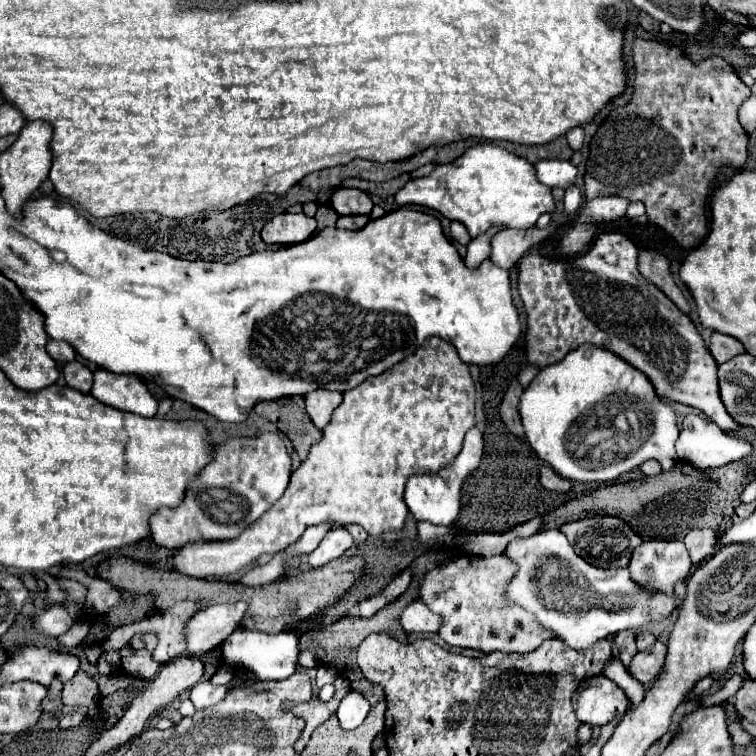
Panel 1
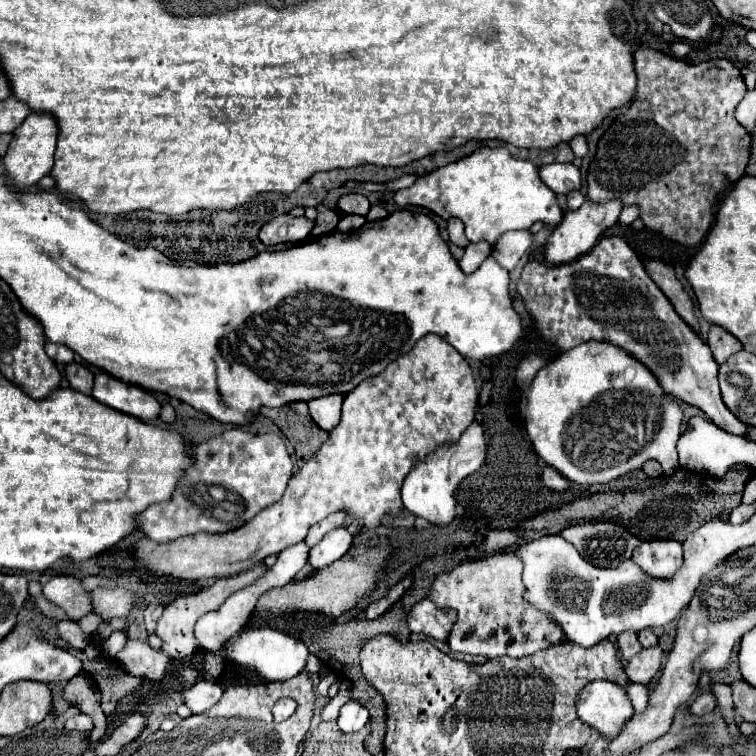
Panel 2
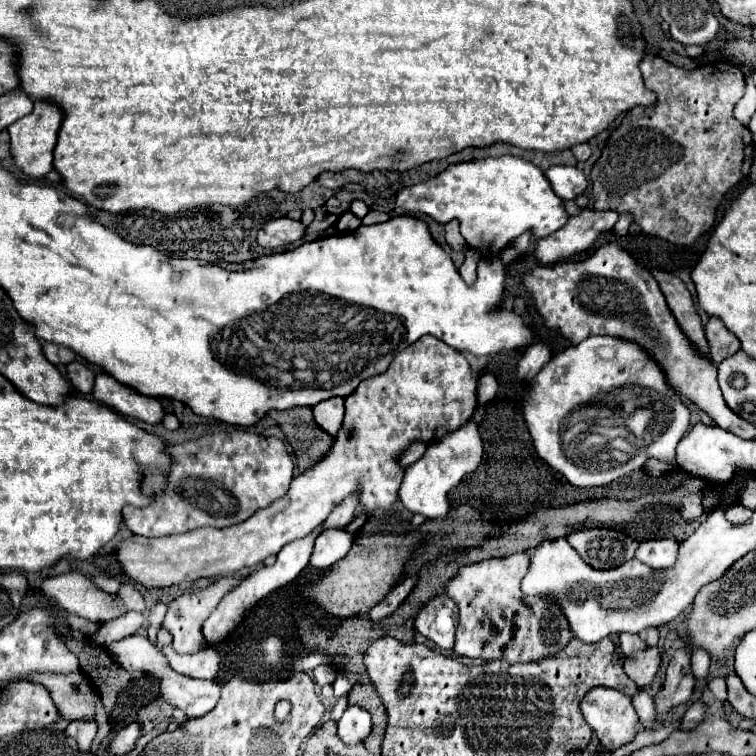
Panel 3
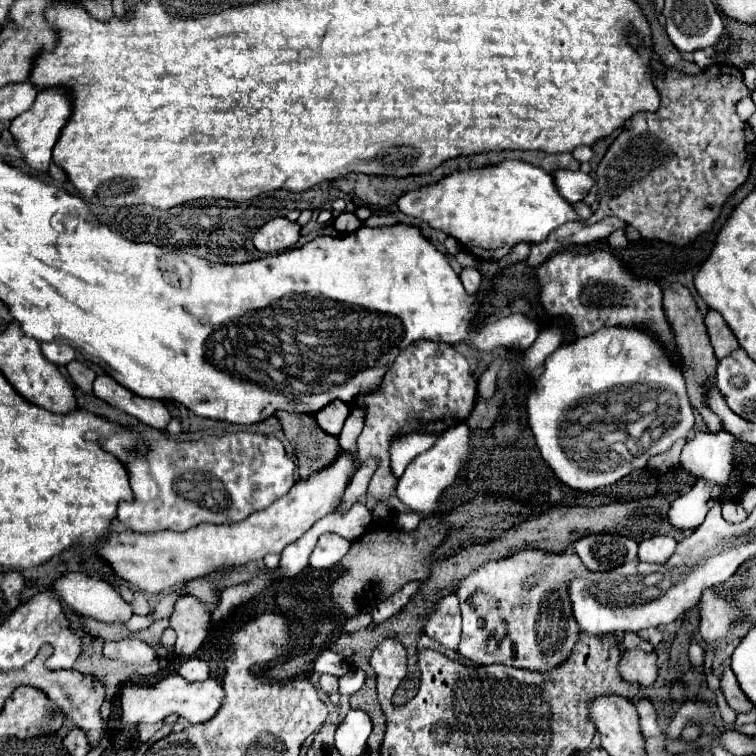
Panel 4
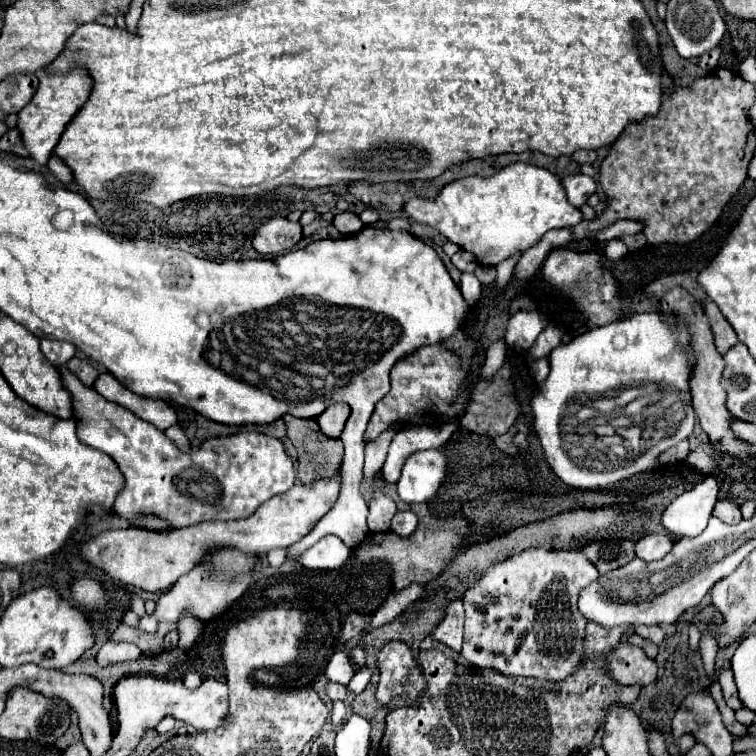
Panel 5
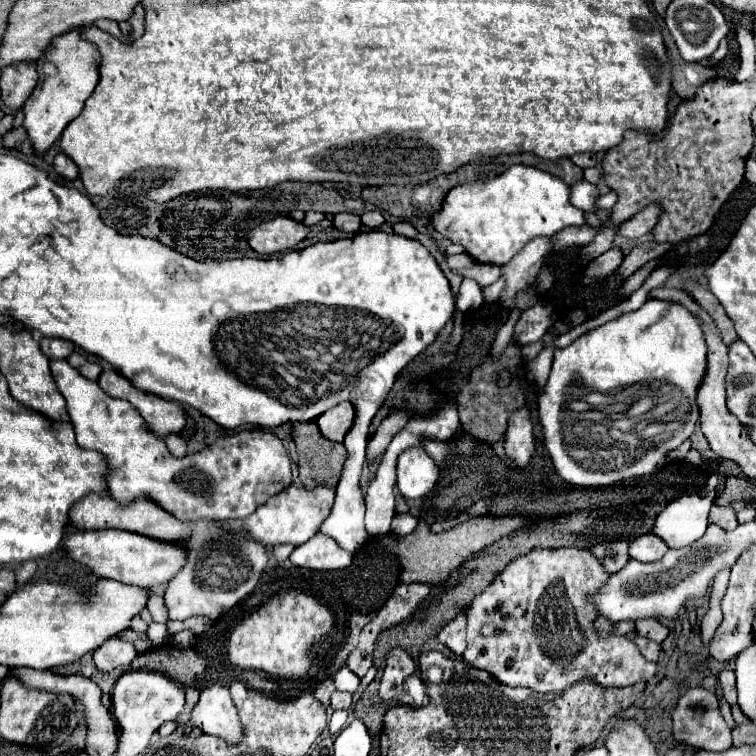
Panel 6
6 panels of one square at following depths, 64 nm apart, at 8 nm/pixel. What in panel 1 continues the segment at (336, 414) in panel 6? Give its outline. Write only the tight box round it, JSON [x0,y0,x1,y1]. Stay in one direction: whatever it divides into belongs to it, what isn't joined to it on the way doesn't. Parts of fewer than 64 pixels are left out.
[306,388,342,428]

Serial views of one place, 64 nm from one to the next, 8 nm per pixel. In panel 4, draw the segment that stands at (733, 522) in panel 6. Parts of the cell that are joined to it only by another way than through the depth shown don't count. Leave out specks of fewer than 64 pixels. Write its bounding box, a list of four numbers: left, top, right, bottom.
[722,502,748,522]

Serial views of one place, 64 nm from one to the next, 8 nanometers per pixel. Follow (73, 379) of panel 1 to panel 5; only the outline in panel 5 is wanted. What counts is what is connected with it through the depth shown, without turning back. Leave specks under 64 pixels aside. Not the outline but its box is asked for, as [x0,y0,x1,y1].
[66,358,98,386]

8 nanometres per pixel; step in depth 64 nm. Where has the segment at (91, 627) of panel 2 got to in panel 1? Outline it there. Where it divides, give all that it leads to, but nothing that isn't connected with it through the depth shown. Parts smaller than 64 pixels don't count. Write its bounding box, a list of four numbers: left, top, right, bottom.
[58,622,90,648]

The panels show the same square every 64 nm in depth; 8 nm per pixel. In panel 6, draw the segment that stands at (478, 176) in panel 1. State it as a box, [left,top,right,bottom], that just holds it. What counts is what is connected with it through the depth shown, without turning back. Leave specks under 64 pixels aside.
[420,164,584,264]

